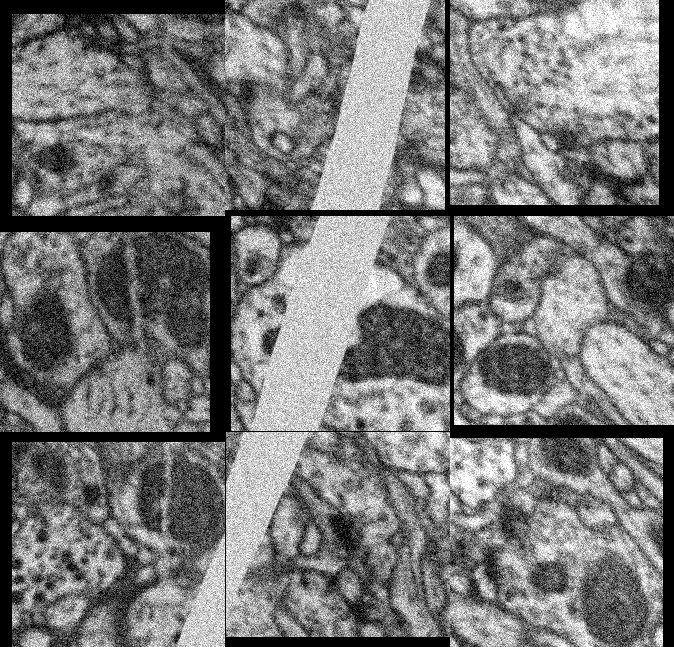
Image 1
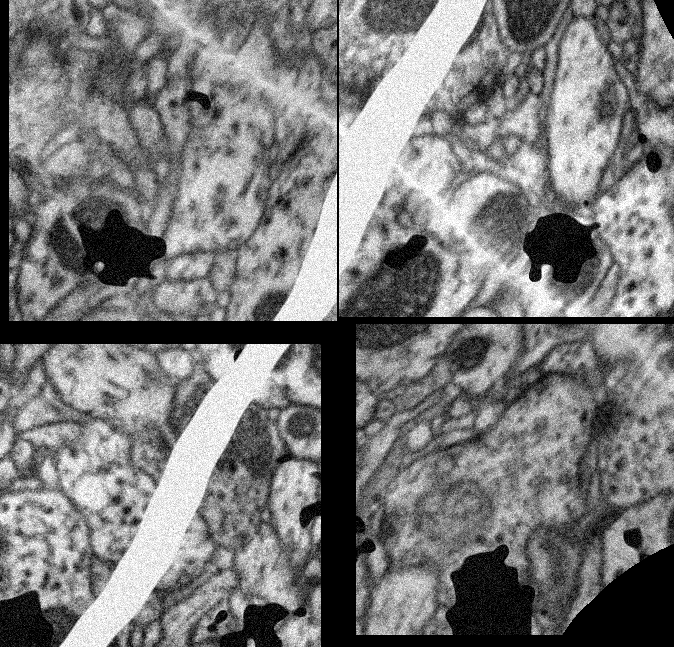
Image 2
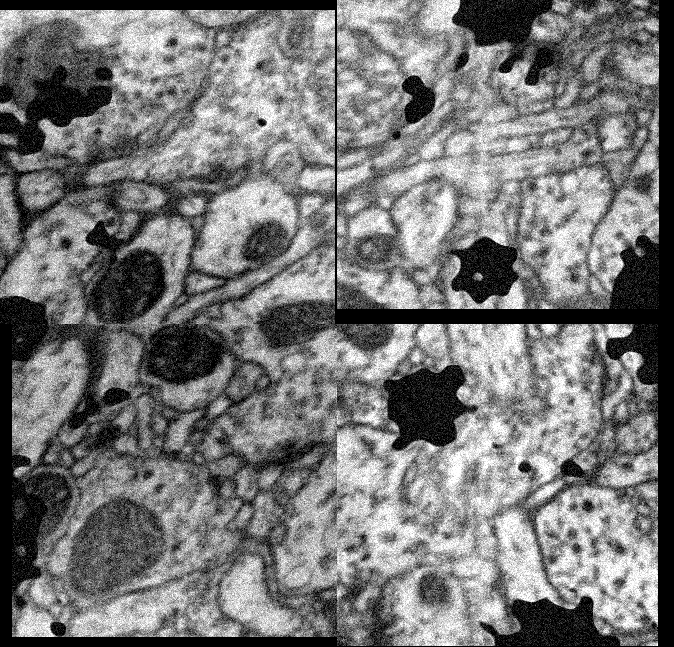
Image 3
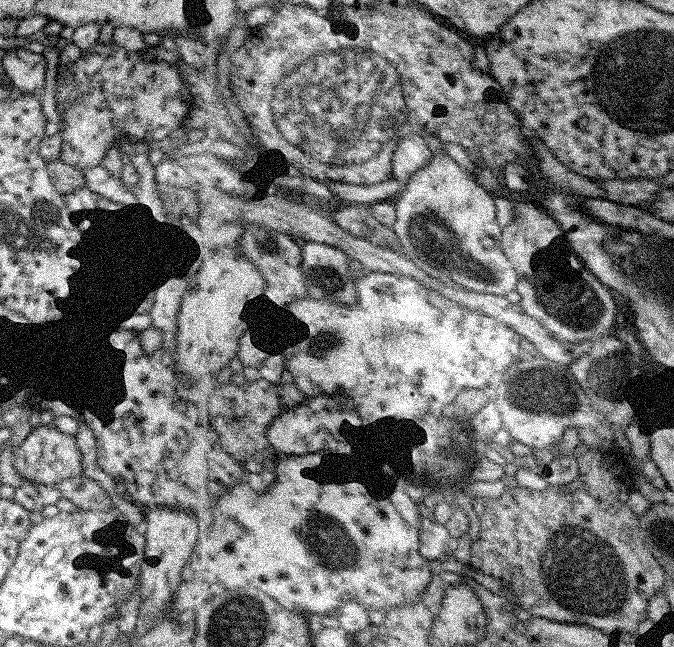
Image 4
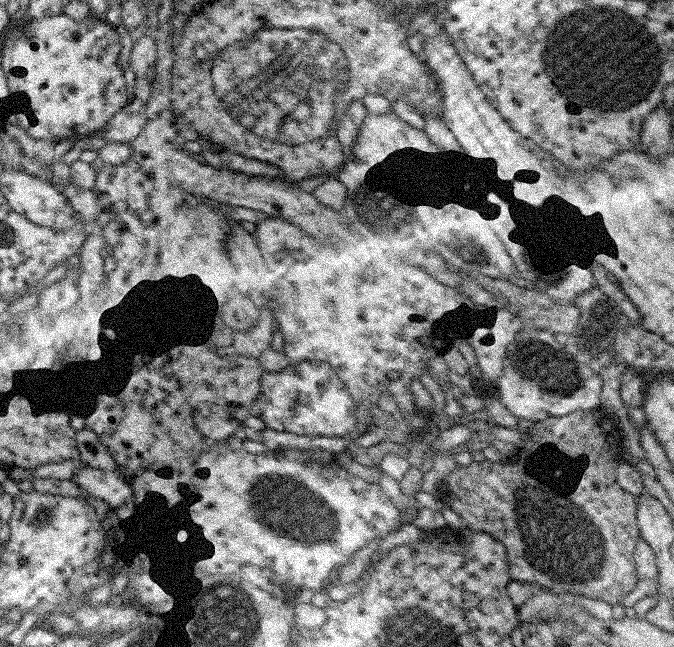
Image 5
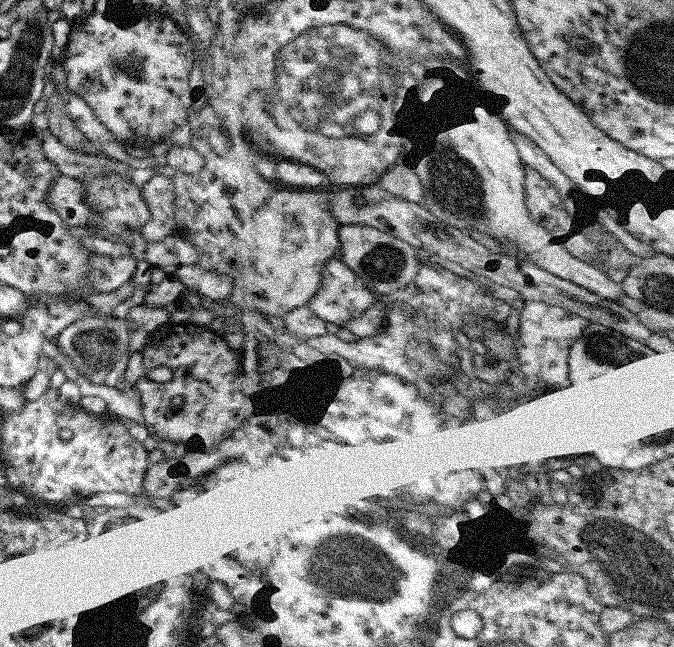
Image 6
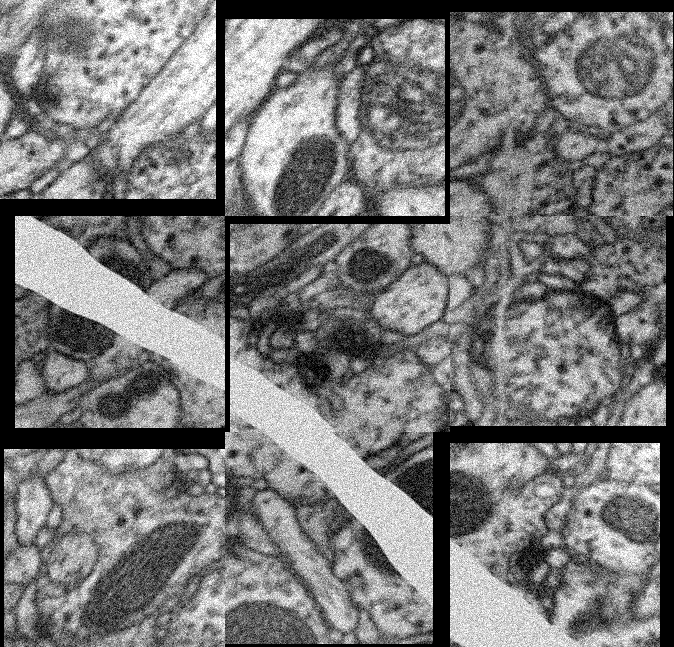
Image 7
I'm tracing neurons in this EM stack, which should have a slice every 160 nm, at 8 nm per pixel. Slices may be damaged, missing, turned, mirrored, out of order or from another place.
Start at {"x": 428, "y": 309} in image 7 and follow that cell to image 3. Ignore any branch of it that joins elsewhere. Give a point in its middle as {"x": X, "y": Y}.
{"x": 423, "y": 215}

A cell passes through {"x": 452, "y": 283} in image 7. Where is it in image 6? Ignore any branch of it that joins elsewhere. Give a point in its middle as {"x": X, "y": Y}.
{"x": 302, "y": 322}

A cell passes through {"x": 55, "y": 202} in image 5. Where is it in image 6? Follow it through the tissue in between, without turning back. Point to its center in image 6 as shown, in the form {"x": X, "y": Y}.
{"x": 67, "y": 198}

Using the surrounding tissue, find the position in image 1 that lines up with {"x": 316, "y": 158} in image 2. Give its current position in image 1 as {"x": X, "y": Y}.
{"x": 439, "y": 450}

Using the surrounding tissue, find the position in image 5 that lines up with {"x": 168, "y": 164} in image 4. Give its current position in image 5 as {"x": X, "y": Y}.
{"x": 123, "y": 151}

